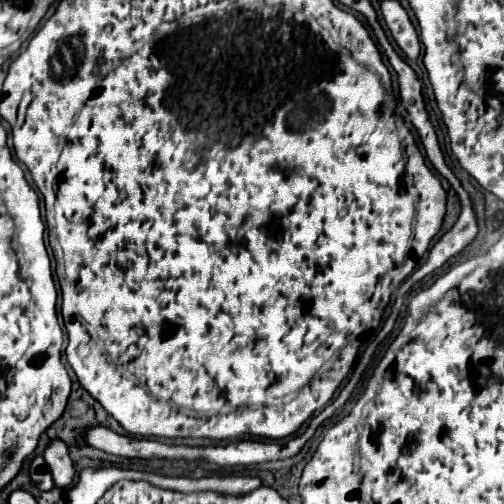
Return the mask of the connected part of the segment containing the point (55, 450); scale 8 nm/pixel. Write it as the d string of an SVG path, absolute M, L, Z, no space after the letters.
M52 440L44 450L44 460L50 468L54 484L58 488L68 488L74 478L74 466L68 456L68 446L64 440Z

